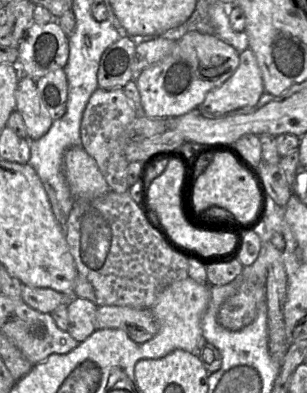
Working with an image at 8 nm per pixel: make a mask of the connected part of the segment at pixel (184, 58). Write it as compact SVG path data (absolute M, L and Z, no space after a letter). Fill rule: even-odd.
M190 31L176 41L176 48L170 55L145 68L135 81L141 96L143 114L148 117L174 118L198 108L206 94L227 81L239 66L240 53L215 34Z

